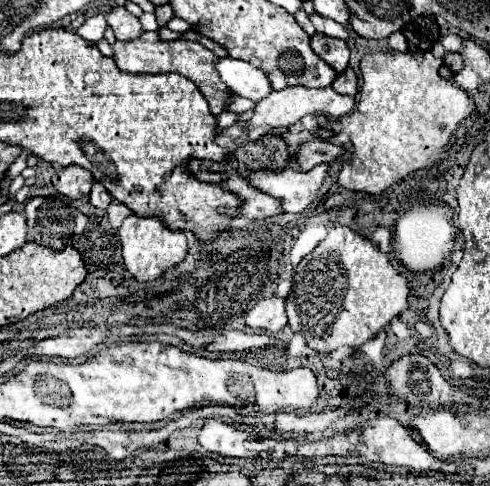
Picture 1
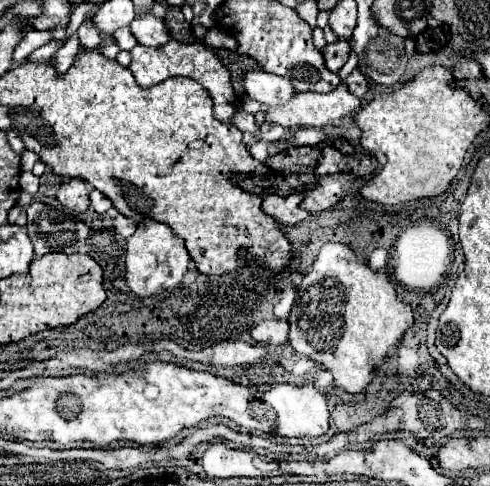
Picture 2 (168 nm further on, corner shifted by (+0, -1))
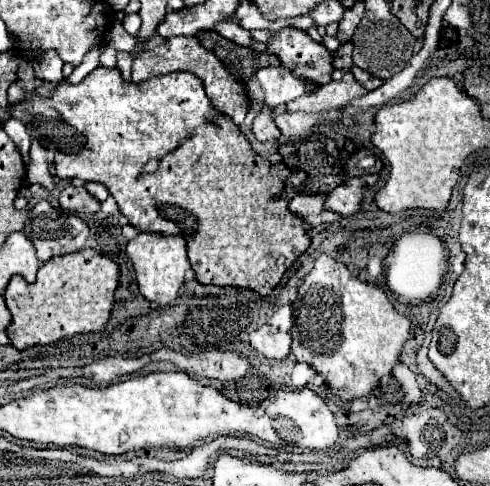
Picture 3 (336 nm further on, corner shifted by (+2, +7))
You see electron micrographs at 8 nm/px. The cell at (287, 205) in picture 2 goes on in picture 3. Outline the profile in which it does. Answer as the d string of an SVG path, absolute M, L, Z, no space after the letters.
M296 194L290 200L288 208L290 208L292 214L300 216L310 226L318 226L318 224L324 224L324 222L338 220L340 216L336 216L334 212L328 212L324 208L324 200L326 200L324 194Z

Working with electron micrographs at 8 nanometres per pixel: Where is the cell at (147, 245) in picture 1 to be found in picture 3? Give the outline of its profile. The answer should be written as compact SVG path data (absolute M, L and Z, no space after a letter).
M140 232L134 240L126 244L126 256L134 264L136 280L140 294L148 300L154 300L162 306L170 304L184 282L184 274L190 268L188 256L186 256L186 240L182 236L164 236L158 232Z

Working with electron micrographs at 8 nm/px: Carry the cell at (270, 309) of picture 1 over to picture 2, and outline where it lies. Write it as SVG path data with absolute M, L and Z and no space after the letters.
M264 320L252 328L252 338L258 344L282 346L288 342L288 322L284 320Z

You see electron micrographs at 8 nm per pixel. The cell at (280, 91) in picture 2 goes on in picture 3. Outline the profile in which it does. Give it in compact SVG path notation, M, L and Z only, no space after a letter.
M282 66L260 68L254 76L264 90L266 106L272 106L272 108L278 104L286 104L290 100L296 100L298 96L302 96L306 92L304 82L298 80L296 76L292 76L292 72L288 72Z

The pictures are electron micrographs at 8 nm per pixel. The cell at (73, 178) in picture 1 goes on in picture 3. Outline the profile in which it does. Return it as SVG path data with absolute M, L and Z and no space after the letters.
M66 186L60 194L60 206L70 212L98 212L100 202L94 200L84 186Z

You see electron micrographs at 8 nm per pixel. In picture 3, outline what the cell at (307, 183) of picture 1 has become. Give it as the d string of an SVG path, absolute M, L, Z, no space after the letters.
M364 174L356 178L346 178L340 186L336 186L328 196L326 196L326 208L330 212L338 212L342 216L350 216L360 210L360 200L366 192L366 188L374 186L378 182L376 174Z

